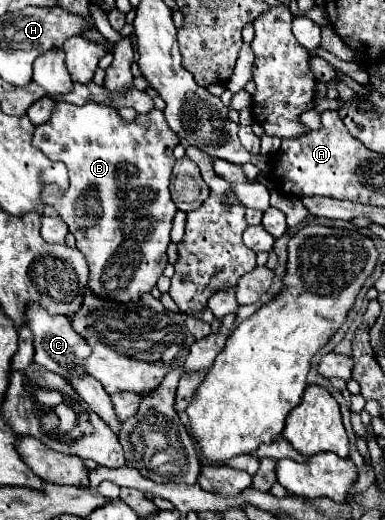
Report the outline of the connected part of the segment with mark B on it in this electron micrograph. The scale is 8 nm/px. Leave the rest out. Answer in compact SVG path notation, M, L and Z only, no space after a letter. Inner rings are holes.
M57 102L49 122L35 128L33 146L49 160L63 162L69 170L67 192L51 194L51 188L47 188L43 190L43 202L59 212L63 222L69 226L69 232L75 236L77 248L85 254L91 270L89 290L95 296L123 304L137 302L141 294L155 288L159 276L163 274L167 266L167 246L171 244L169 232L177 212L169 194L169 176L175 164L173 148L177 144L179 136L167 128L161 110L137 114L135 122L127 122L115 108L95 102L87 102L85 106Z

